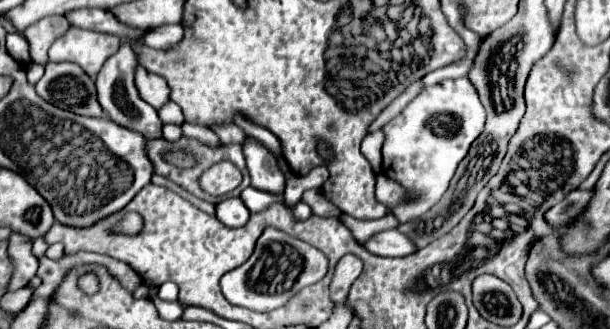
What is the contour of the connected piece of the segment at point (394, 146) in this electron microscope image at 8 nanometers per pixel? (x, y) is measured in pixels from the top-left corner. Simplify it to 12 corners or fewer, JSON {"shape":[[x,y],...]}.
{"shape":[[470,78],[426,86],[392,122],[382,172],[408,200],[446,192],[486,110]]}

